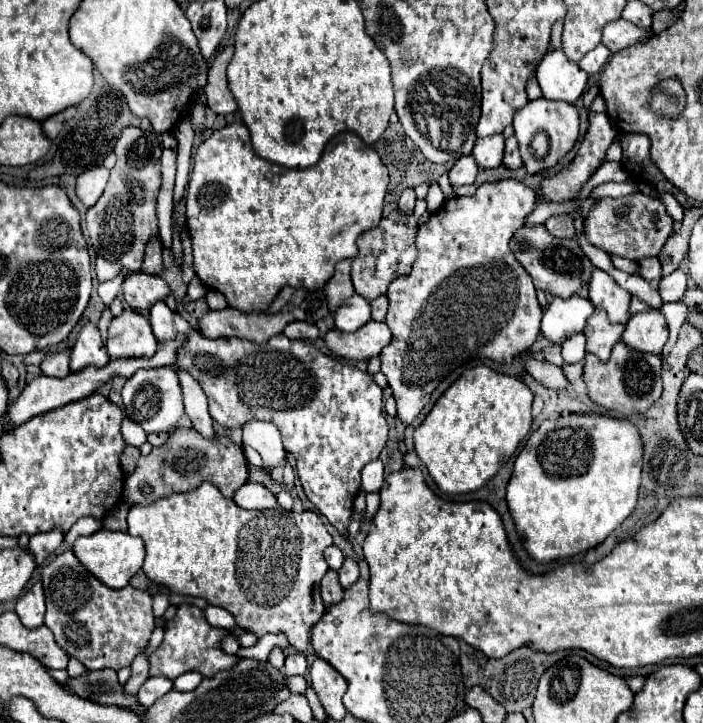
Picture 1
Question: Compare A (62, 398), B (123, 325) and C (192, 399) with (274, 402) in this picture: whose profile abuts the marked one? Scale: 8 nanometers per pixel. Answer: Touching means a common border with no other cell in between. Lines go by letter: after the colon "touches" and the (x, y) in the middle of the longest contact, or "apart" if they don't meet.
A: touches (172, 338)
B: touches (152, 330)
C: touches (200, 387)

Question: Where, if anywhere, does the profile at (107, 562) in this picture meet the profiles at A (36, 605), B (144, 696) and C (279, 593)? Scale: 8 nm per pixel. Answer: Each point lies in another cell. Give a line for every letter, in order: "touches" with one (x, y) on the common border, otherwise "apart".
A: apart
B: apart
C: touches (144, 546)

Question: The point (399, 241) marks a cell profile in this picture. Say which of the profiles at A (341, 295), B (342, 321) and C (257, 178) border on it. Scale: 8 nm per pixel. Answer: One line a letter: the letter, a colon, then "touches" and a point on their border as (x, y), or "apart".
A: touches (350, 278)
B: touches (362, 297)
C: touches (361, 234)

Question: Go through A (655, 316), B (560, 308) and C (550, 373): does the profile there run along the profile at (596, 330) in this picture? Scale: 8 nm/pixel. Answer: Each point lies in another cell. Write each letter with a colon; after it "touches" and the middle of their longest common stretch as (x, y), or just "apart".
A: touches (622, 331)
B: touches (586, 320)
C: apart

